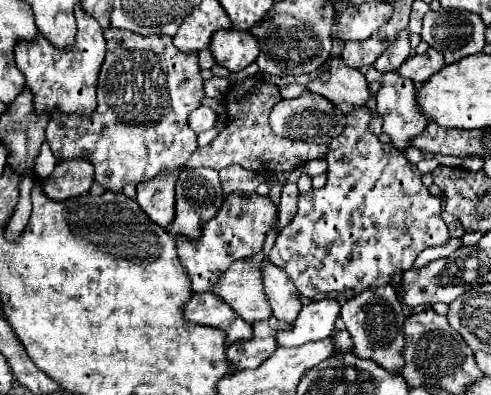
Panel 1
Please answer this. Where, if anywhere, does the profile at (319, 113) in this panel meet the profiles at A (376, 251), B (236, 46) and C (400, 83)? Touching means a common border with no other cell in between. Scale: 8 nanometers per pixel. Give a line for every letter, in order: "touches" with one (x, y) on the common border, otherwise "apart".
A: touches (341, 131)
B: apart
C: apart

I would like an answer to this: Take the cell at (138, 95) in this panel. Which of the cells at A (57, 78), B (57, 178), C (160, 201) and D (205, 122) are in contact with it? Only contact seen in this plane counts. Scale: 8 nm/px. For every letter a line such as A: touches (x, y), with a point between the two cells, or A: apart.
A: touches (96, 85)
B: touches (91, 164)
C: touches (157, 176)
D: touches (187, 120)

